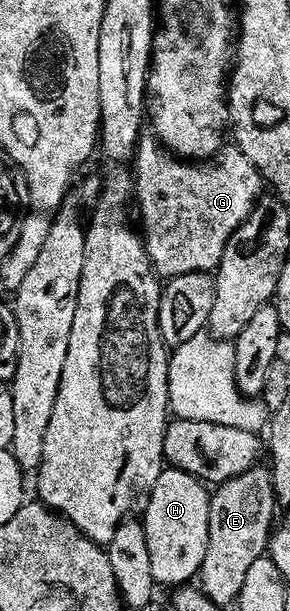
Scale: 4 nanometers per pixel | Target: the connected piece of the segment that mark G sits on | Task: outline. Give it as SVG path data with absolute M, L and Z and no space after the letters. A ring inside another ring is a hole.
M155 136L141 137L134 155L134 198L138 206L140 202L144 245L161 279L219 270L228 242L265 193L266 183L254 164L239 148L231 149L211 164L197 164L181 160Z

